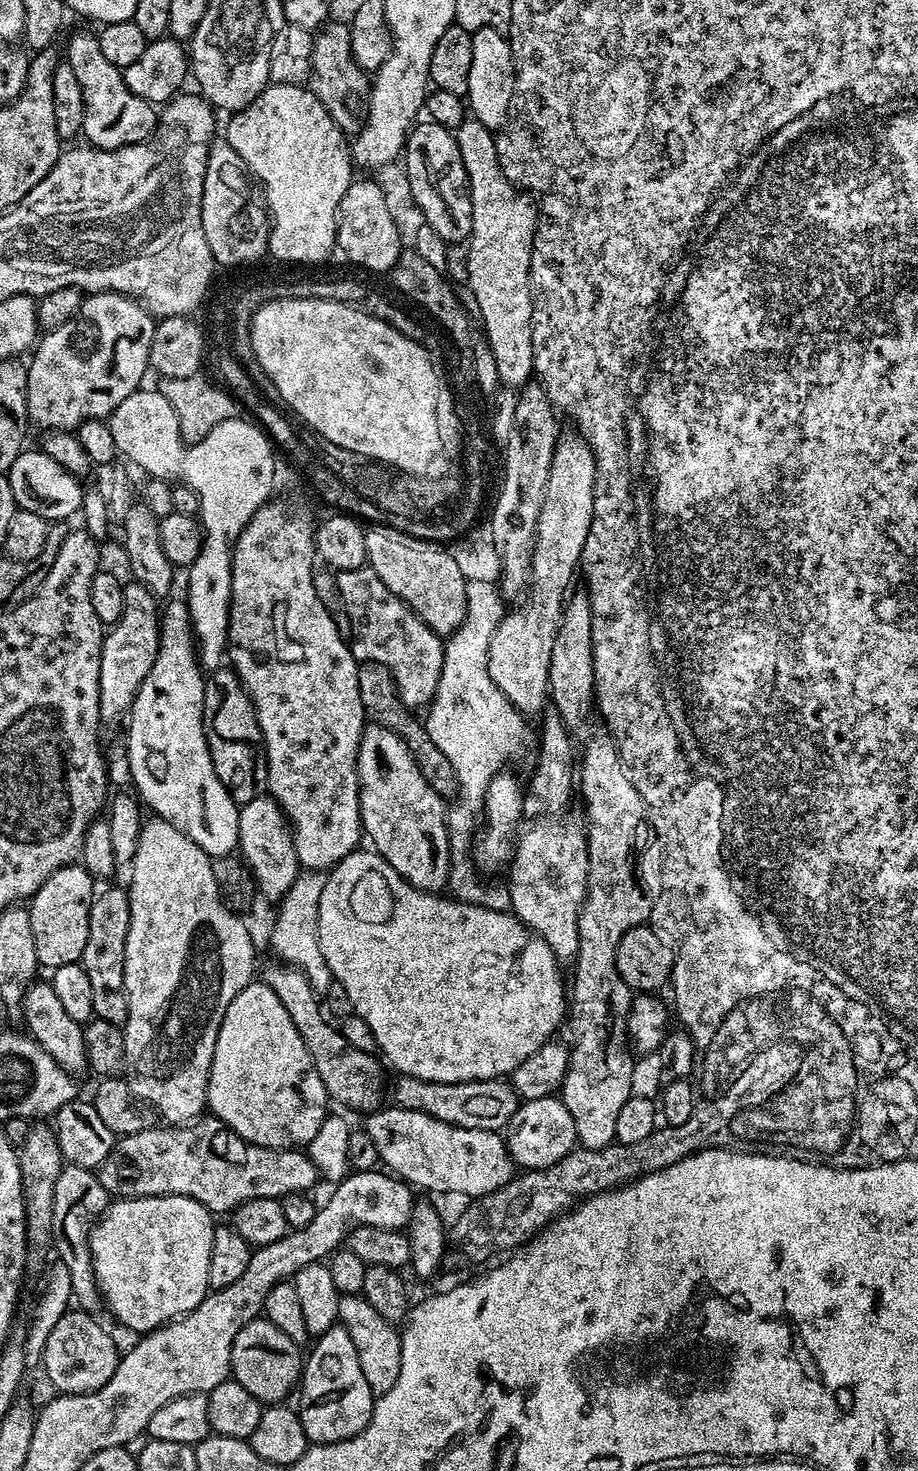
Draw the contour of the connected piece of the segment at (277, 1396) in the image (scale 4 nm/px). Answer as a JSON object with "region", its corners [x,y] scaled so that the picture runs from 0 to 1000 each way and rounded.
{"region":[[[280,896],[268,899],[264,904],[259,904],[255,910],[255,915],[251,918],[251,923],[253,924],[252,937],[268,942],[268,945],[272,945],[272,948],[277,948],[277,950],[281,950],[288,956],[301,956],[313,952],[309,951],[313,950],[314,946],[317,944],[319,946],[329,937],[328,914],[321,914],[315,908],[307,907],[307,904],[303,904],[303,901],[298,901],[291,896]]]}

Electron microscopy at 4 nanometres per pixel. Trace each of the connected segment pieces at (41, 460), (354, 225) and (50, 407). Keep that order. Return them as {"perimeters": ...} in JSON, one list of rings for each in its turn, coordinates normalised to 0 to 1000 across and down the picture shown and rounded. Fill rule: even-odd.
{"perimeters":[[[[46,306],[22,307],[7,323],[11,328],[11,336],[15,336],[15,341],[23,348],[41,349],[41,352],[53,355],[74,355],[82,348],[84,350],[90,346],[94,332],[87,330],[90,329],[88,324],[72,320],[72,317],[63,317],[63,314]]],[[[385,122],[377,132],[373,132],[366,146],[366,162],[380,174],[391,177],[392,182],[418,183],[431,180],[438,171],[436,155],[427,148],[427,141],[423,139],[417,129],[407,123]]],[[[127,199],[99,199],[89,205],[85,213],[72,219],[72,222],[49,225],[42,229],[34,240],[35,245],[29,245],[32,286],[52,294],[78,294],[92,286],[117,284],[129,273],[137,273],[137,271],[142,271],[142,268],[156,262],[153,260],[157,258],[157,253],[162,252],[163,232],[168,232],[170,221],[166,213],[145,202]]]]}

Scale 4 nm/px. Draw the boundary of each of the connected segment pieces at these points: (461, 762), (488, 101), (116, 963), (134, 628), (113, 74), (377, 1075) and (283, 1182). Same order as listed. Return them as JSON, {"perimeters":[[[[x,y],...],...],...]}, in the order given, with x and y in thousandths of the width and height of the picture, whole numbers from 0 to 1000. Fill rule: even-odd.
{"perimeters":[[[[512,395],[508,398],[508,420],[501,426],[487,433],[484,438],[484,449],[481,450],[481,461],[477,461],[477,469],[468,477],[471,481],[462,489],[462,496],[468,499],[468,504],[486,513],[486,518],[495,521],[497,532],[499,534],[499,542],[495,545],[495,549],[487,550],[486,561],[489,570],[489,594],[487,606],[489,608],[504,615],[521,615],[539,620],[554,620],[558,618],[556,608],[550,600],[545,600],[536,603],[526,602],[523,600],[521,591],[514,584],[516,576],[516,568],[512,560],[520,558],[521,554],[526,551],[527,538],[534,534],[539,528],[550,524],[549,519],[558,517],[571,508],[571,492],[573,487],[564,483],[560,479],[538,466],[538,461],[534,461],[532,455],[532,443],[534,442],[534,434],[538,434],[538,428],[551,415],[551,409],[545,404],[545,400],[539,396]]],[[[534,19],[515,22],[514,31],[516,40],[512,42],[509,73],[517,82],[525,83],[525,86],[537,88],[548,88],[554,84],[562,64],[562,44],[558,41],[558,31],[553,29],[550,22]]],[[[134,603],[118,604],[114,606],[106,606],[98,616],[98,635],[94,635],[94,646],[89,655],[94,663],[98,664],[98,671],[102,672],[103,693],[124,695],[132,697],[139,693],[139,676],[135,672],[135,646],[141,632],[142,613],[138,606]]],[[[135,397],[135,411],[133,420],[114,429],[111,436],[111,447],[107,455],[107,469],[109,470],[110,493],[126,492],[136,489],[144,483],[144,478],[159,461],[163,453],[174,441],[174,422],[169,416],[171,409],[166,403],[154,397]]],[[[83,22],[74,27],[72,42],[89,58],[92,67],[90,94],[101,101],[132,101],[143,98],[154,98],[170,89],[172,76],[167,71],[159,70],[150,64],[142,64],[135,50],[111,37],[107,31],[107,24],[101,22]]],[[[296,654],[285,663],[285,668],[294,670],[294,673],[303,676],[303,678],[307,678],[307,684],[312,684],[316,695],[325,697],[325,703],[329,703],[329,708],[333,708],[333,714],[338,714],[338,719],[346,727],[346,733],[351,733],[351,738],[355,738],[358,746],[365,750],[367,748],[393,757],[411,755],[420,748],[419,724],[406,716],[386,714],[386,711],[381,711],[377,706],[373,706],[369,698],[355,690],[346,675],[338,670],[333,662],[316,655]]],[[[230,757],[215,760],[204,765],[171,765],[150,771],[130,773],[115,790],[109,791],[107,799],[119,814],[206,813],[232,825],[252,825],[259,819],[277,814],[305,816],[317,810],[336,810],[346,803],[344,793],[340,792],[334,782],[273,778]]]]}

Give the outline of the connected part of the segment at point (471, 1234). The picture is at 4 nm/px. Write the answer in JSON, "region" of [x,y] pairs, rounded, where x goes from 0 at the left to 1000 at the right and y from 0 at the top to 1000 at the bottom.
{"region":[[[610,789],[603,790],[603,793],[568,796],[554,805],[547,806],[541,810],[520,813],[507,818],[510,819],[507,820],[505,825],[498,828],[497,833],[493,835],[491,833],[491,845],[493,843],[501,848],[502,852],[510,857],[532,857],[544,848],[565,849],[588,835],[597,834],[607,827],[624,821],[625,814],[627,814],[627,805],[619,805],[619,810],[610,810]]]}

